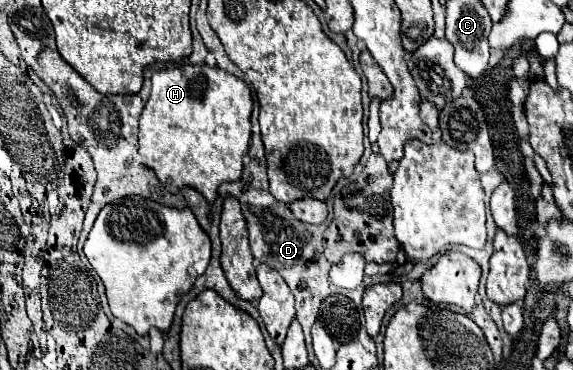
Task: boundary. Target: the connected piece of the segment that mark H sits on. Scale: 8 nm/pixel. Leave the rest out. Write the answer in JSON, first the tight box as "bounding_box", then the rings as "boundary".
{"bounding_box":[138,65,252,203],"boundary":[[[182,65],[160,69],[152,75],[152,91],[140,115],[138,131],[138,153],[144,165],[152,167],[160,183],[176,191],[184,185],[200,191],[208,203],[214,203],[216,189],[222,181],[238,181],[242,175],[242,161],[250,145],[250,115],[252,115],[252,93],[248,85],[236,75],[208,65]]]}

